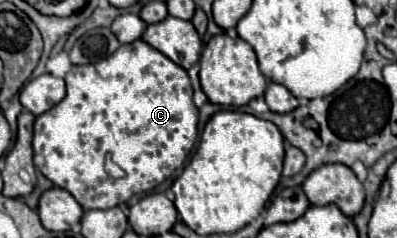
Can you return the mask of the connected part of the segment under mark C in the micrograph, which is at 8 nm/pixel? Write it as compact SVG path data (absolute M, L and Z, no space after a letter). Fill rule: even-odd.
M137 39L135 43L127 43L121 45L111 57L101 59L99 63L91 63L91 65L73 65L71 71L65 75L65 83L67 83L67 95L61 103L57 103L55 107L51 107L49 111L45 111L43 115L39 115L35 119L35 127L33 127L33 163L35 167L57 187L67 189L77 203L83 207L83 211L87 209L109 209L109 207L117 207L119 203L125 203L131 199L133 193L150 192L163 183L167 177L171 177L191 155L195 141L197 141L197 121L199 121L199 111L193 103L193 89L191 89L191 81L189 75L183 67L179 67L177 63L173 63L171 59L167 59L163 53L155 51L153 47L149 47L147 43L143 43L141 39ZM105 153L113 155L113 161L127 173L125 179L111 179L105 169L103 169L103 161L105 161Z

